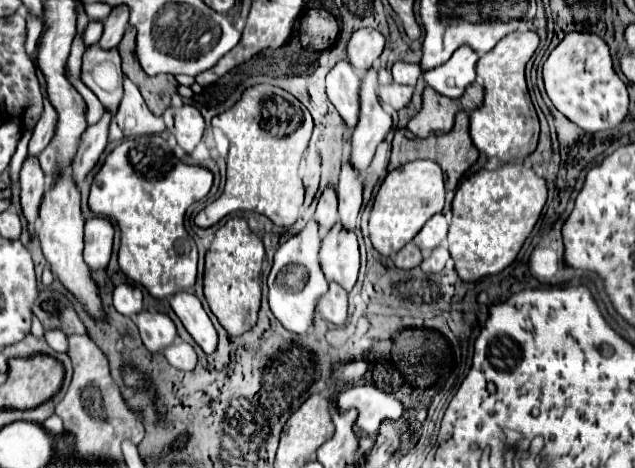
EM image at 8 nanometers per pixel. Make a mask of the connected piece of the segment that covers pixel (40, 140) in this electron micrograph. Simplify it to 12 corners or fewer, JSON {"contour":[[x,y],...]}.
{"contour":[[44,93],[44,119],[36,125],[28,157],[38,157],[52,139],[52,125],[56,125],[56,113],[48,105]]}

